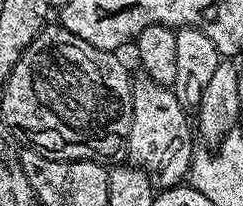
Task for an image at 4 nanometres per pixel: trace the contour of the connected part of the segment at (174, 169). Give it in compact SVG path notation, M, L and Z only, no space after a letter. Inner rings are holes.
M138 74L130 81L132 88L132 130L128 134L128 156L137 167L146 173L155 189L177 188L187 179L190 163L196 149L196 136L192 131L192 120L188 117L187 109L180 106L173 87L160 84L148 78L145 74Z

